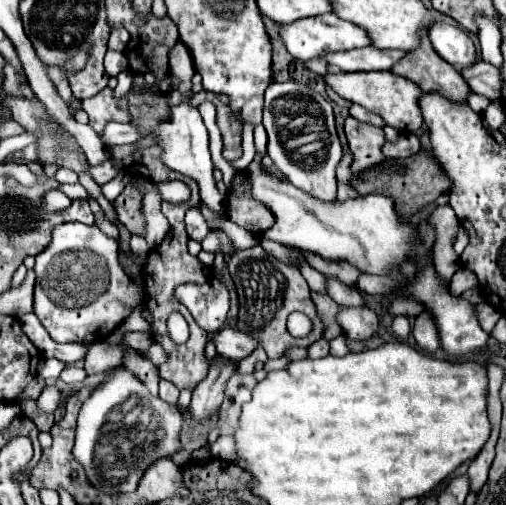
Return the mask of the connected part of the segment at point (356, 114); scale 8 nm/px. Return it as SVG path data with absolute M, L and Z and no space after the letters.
M355 103L350 107L350 115L352 115L354 119L362 121L362 123L372 123L372 125L376 125L376 127L384 127L384 125L386 125L380 115L374 115L374 113L370 113L368 109L364 109L364 107L360 107L360 105Z

